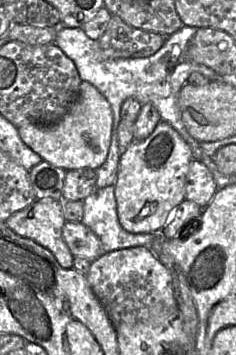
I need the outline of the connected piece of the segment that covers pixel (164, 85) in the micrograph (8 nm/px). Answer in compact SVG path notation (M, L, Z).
M61 25L56 34L54 44L57 45L75 64L81 80L95 86L109 102L113 113L111 144L105 162L97 169L97 187L113 186L116 182L121 149L118 145L117 129L120 122L120 109L128 98L134 98L141 105L151 103L160 114L161 120L169 123L189 144L193 151L193 159L202 157L200 144L189 135L178 107L178 95L182 87L188 82L191 73L196 72L197 63L186 55L186 47L194 36L197 28L183 25L178 31L166 37L164 45L153 55L147 58L121 58L106 61L97 61L95 52L98 51L98 42L89 38L81 28L70 28Z

